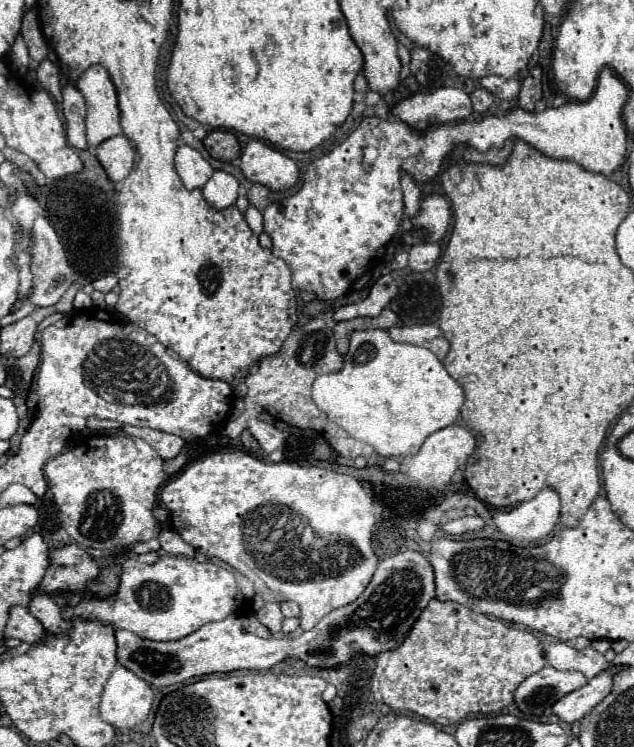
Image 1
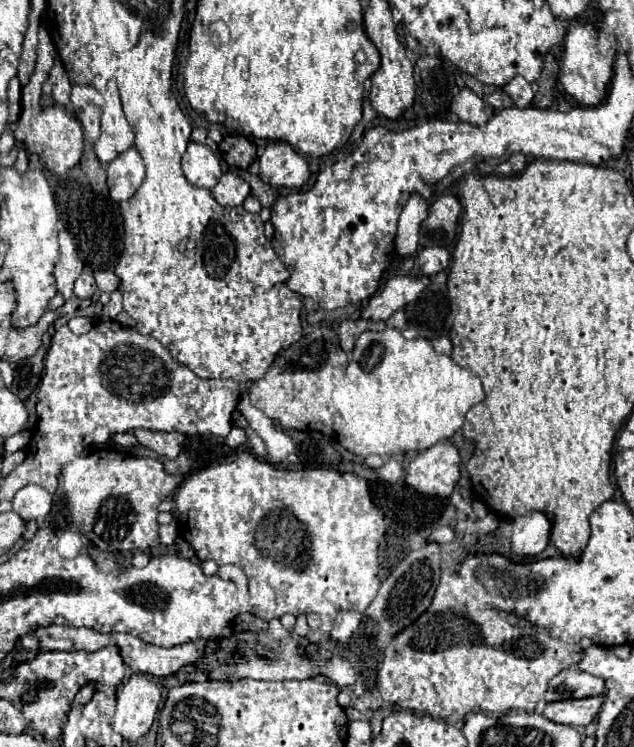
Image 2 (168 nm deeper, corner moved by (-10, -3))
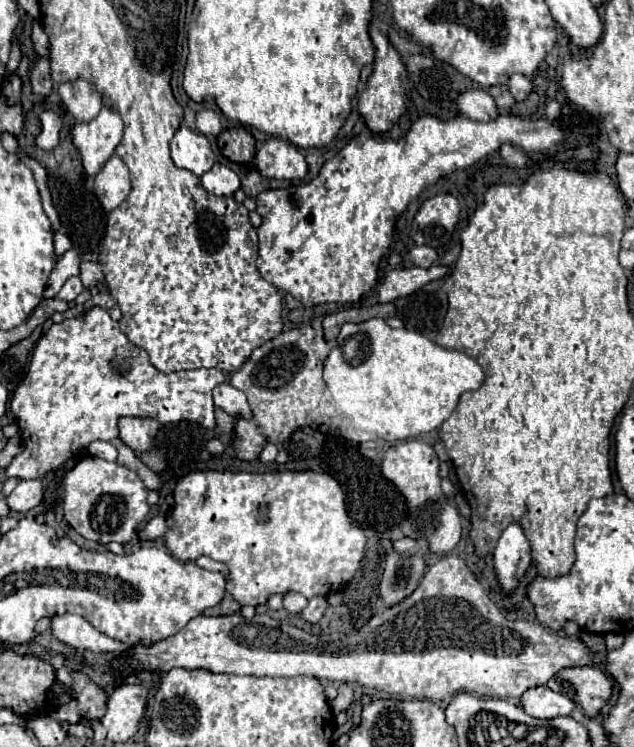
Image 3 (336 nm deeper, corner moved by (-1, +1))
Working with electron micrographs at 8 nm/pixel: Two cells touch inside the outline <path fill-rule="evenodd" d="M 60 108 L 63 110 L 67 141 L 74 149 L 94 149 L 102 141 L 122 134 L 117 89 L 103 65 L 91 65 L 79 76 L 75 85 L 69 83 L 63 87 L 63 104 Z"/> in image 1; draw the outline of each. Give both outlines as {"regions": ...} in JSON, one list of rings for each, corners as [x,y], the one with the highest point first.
{"regions":[[[[91,65],[75,83],[86,102],[86,139],[91,149],[122,134],[117,89],[103,65]]],[[[75,85],[63,87],[63,120],[67,141],[74,149],[88,150],[91,147],[86,139],[86,102]]]]}

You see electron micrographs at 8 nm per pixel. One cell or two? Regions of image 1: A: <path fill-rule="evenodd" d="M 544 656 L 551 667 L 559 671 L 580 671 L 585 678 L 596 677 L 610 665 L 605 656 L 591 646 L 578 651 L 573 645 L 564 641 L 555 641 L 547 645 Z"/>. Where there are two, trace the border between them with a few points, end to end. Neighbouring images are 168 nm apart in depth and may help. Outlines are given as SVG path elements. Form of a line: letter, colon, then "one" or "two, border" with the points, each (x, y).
A: one

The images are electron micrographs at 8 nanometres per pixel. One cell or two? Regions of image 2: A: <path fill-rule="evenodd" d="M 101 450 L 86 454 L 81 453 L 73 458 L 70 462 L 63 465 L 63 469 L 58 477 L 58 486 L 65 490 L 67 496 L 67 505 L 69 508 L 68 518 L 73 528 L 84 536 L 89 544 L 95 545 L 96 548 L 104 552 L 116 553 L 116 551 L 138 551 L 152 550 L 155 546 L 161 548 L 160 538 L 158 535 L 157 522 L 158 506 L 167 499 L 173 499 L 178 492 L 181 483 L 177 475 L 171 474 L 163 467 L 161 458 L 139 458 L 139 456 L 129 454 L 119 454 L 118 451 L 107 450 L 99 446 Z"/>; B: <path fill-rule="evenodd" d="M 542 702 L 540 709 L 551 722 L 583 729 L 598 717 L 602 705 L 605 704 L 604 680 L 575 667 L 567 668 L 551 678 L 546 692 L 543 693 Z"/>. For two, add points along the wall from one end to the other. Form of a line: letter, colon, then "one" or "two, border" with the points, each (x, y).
A: one
B: two, border (604, 694), (599, 693), (580, 698), (570, 697), (543, 703)

